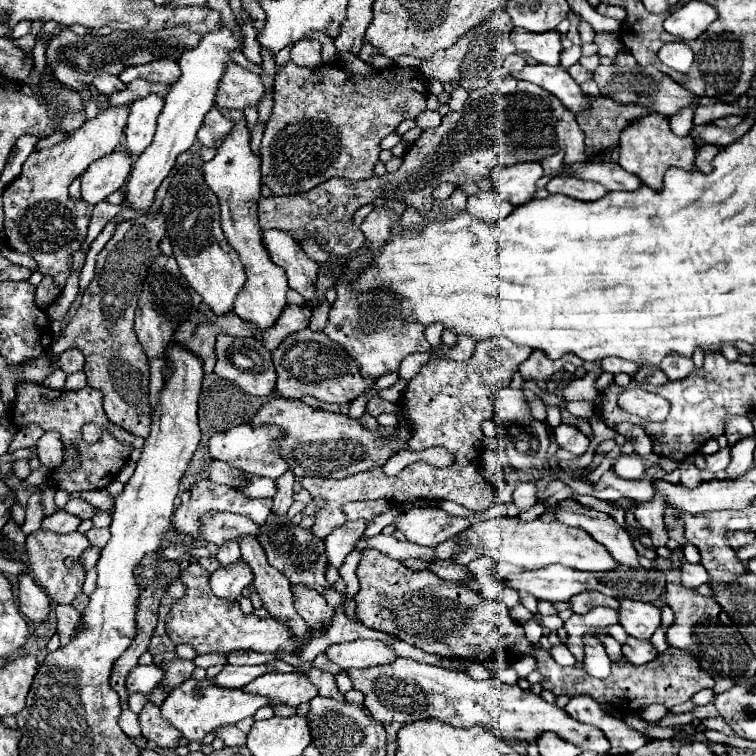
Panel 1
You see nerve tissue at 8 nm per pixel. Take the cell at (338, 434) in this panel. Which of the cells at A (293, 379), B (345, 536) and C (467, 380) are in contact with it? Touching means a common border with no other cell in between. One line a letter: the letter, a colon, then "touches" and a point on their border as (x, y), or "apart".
A: touches (289, 399)
B: apart
C: touches (344, 477)

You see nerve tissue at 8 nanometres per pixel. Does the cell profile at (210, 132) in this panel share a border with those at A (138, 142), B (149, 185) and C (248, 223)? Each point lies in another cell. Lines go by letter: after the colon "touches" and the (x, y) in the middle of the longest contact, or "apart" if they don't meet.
A: apart
B: touches (202, 121)
C: touches (229, 132)

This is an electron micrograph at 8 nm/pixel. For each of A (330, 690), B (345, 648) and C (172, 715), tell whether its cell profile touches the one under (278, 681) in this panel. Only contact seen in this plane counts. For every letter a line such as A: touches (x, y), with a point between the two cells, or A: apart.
A: touches (309, 681)
B: apart
C: touches (256, 693)

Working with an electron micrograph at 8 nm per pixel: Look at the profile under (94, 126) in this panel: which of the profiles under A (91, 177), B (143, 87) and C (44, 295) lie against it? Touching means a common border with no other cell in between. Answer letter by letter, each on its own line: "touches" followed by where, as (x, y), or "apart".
A: touches (100, 159)
B: touches (120, 105)
C: touches (52, 282)

